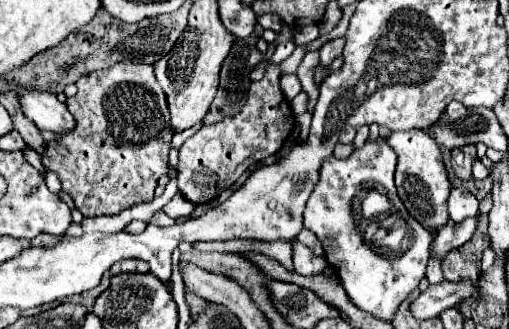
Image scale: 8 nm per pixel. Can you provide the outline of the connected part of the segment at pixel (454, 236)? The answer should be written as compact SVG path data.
M476 216L476 218L466 218L464 222L454 224L452 228L450 228L450 226L440 228L436 240L432 242L432 254L444 258L452 248L464 246L464 244L472 238L472 234L474 234L474 230L476 230L476 226L478 226L478 220L480 220L480 216Z

